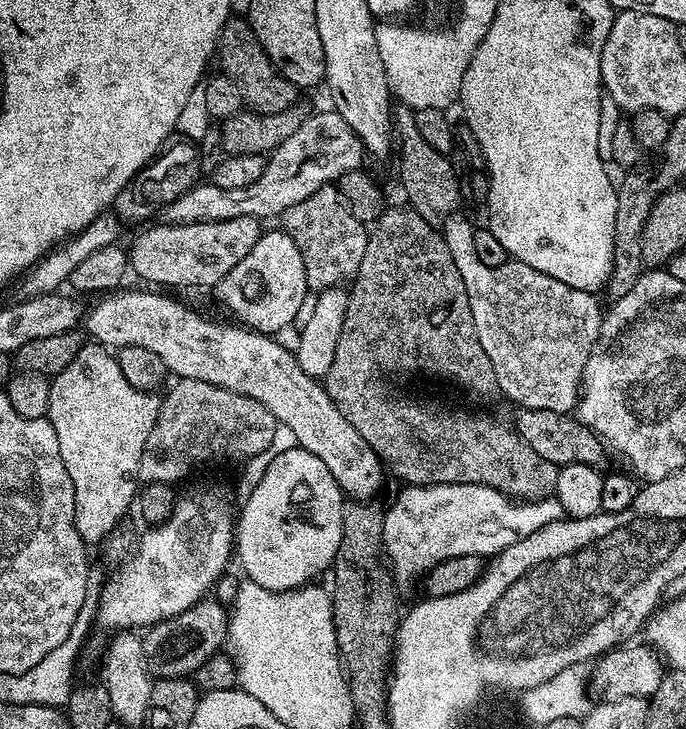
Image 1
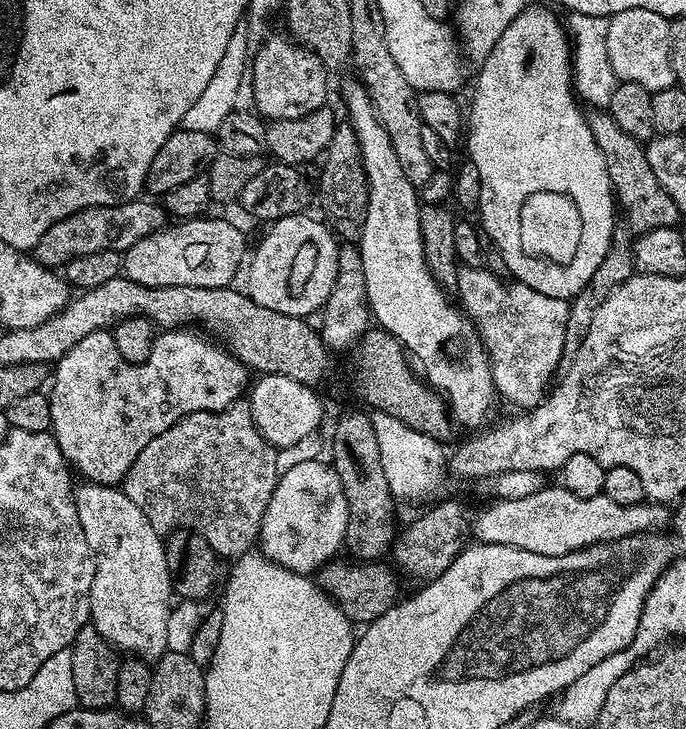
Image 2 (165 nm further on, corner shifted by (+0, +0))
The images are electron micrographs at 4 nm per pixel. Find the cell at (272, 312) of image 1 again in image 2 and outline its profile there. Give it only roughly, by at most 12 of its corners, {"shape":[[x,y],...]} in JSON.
{"shape":[[323,219],[271,221],[247,261],[247,295],[307,318],[338,278]]}

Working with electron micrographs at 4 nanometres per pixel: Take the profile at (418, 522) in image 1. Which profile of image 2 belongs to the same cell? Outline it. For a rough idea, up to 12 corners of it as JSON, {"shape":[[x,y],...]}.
{"shape":[[545,486],[493,499],[479,543],[570,554],[669,523],[665,505],[618,506]]}

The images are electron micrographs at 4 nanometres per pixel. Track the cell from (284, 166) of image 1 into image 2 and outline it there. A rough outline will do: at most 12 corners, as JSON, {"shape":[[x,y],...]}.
{"shape":[[137,198],[54,222],[34,259],[59,269],[82,254],[119,252],[165,227]]}

